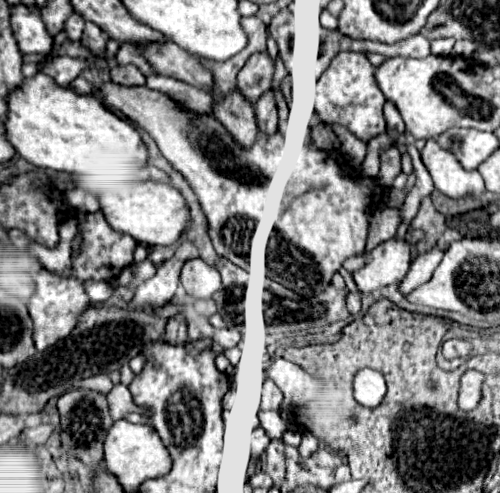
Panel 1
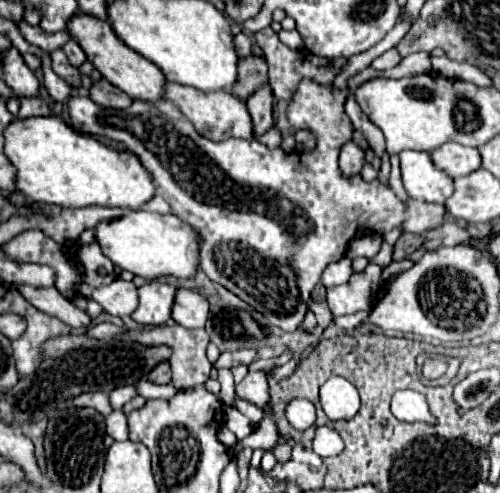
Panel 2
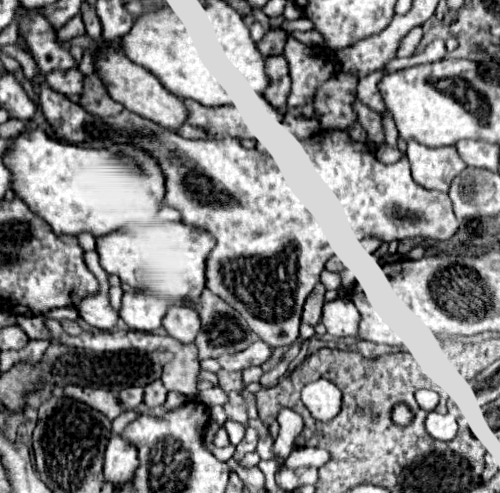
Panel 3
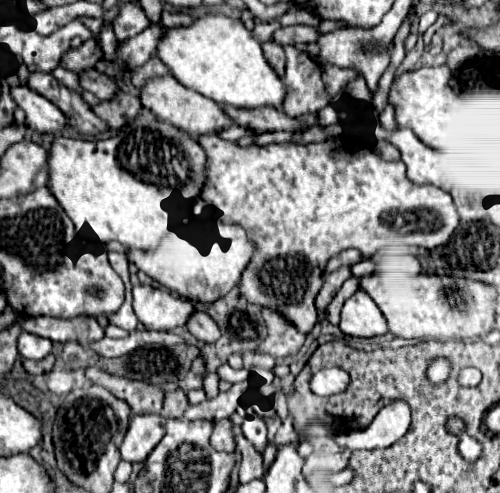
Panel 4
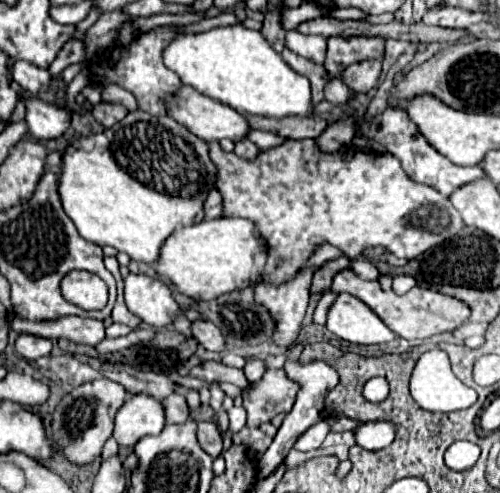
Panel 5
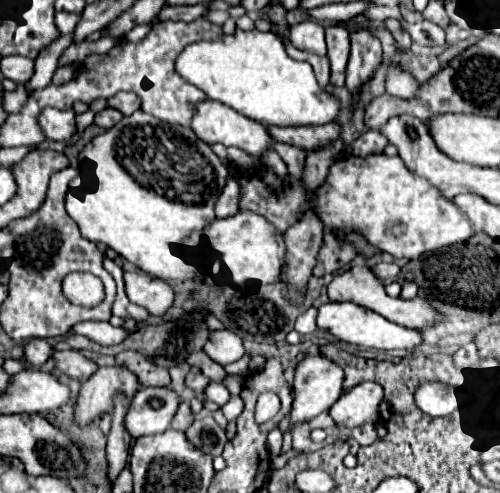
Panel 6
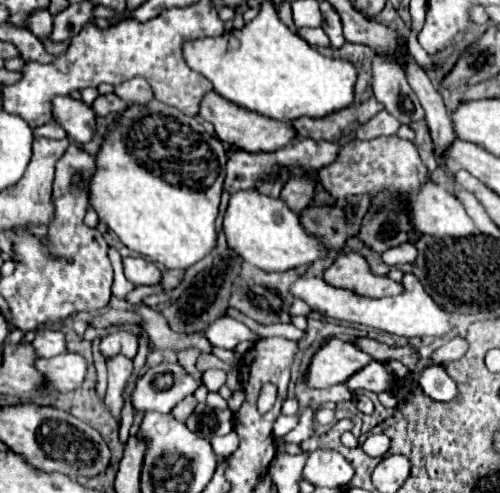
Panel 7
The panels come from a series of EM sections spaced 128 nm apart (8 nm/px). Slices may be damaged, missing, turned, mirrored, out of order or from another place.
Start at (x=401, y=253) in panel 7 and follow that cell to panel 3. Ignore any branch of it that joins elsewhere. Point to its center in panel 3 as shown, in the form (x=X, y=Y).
(x=331, y=280)

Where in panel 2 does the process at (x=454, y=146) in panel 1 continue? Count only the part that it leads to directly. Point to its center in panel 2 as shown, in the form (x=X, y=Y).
(x=457, y=161)

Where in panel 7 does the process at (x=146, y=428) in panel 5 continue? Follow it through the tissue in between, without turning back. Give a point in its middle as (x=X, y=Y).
(x=163, y=387)

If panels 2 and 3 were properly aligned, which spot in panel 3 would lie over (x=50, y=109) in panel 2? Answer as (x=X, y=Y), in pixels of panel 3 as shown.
(x=38, y=117)

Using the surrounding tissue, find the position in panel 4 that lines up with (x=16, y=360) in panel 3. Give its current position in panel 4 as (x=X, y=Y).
(x=32, y=360)

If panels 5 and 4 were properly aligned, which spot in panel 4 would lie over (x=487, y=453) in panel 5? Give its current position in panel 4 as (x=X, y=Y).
(x=497, y=450)

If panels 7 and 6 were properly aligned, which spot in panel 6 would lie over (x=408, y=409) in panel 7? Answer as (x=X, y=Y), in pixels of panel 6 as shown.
(x=408, y=427)

